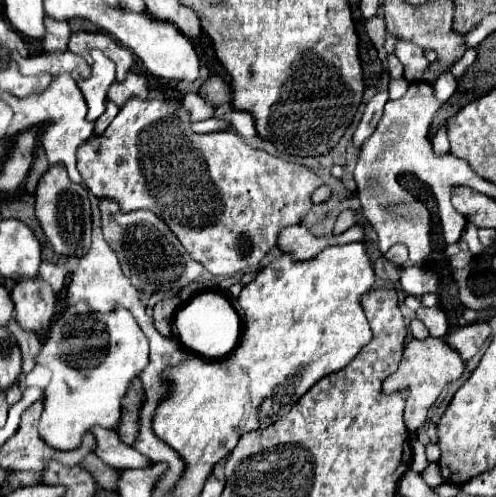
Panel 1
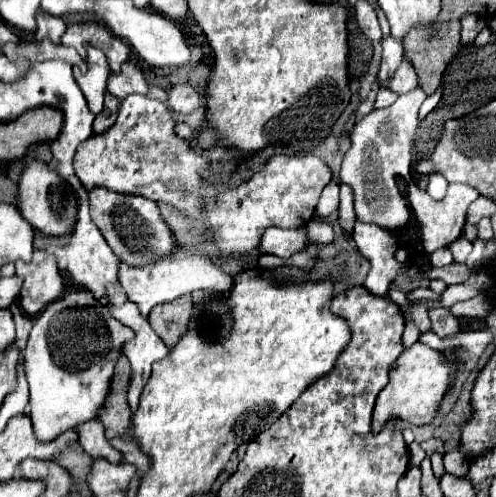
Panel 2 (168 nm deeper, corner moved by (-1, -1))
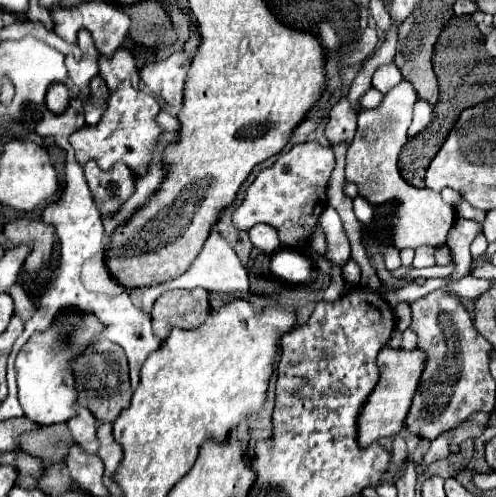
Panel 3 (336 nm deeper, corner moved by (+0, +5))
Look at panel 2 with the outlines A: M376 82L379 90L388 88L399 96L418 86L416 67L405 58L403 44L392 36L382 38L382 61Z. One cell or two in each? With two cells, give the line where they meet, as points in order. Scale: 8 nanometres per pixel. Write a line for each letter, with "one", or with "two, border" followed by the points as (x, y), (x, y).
A: two, border (404, 57), (398, 68), (388, 79), (388, 87)

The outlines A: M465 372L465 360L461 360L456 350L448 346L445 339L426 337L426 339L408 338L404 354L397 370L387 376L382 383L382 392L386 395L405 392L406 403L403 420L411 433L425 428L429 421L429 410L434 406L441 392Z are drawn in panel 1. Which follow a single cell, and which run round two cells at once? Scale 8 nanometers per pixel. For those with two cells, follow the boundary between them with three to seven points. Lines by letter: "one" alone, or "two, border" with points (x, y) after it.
A: one

